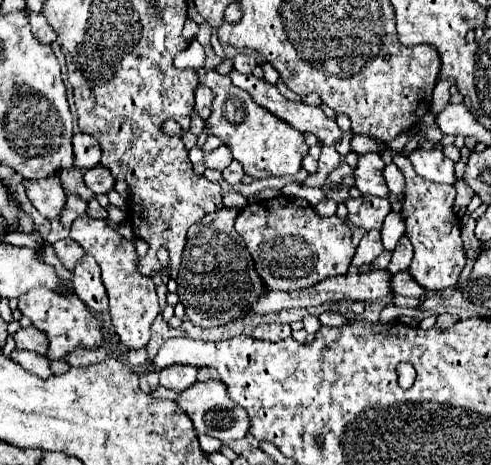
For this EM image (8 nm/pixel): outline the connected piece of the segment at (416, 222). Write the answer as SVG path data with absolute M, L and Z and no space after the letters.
M381 147L381 153L383 151L389 151L393 155L393 163L397 163L399 171L405 177L401 217L403 217L405 227L407 227L405 235L409 237L413 251L415 251L407 271L427 291L443 291L447 287L455 287L459 281L459 275L465 267L465 261L467 261L467 255L463 251L459 221L453 213L455 187L431 183L413 171L413 165L407 157L401 157L399 153L391 151L389 147Z

